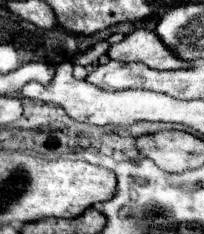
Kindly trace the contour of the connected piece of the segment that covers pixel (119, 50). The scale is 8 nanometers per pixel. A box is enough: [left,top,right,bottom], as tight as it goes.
[108,28,188,70]

